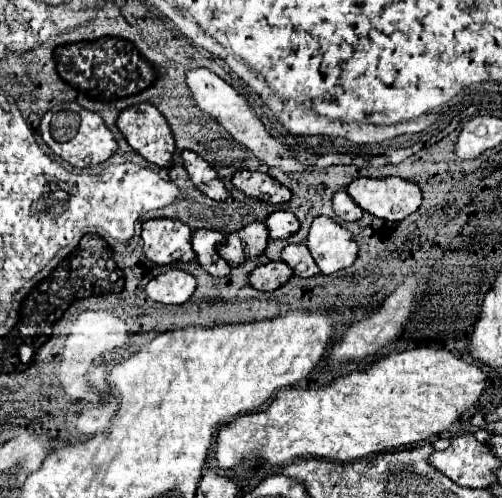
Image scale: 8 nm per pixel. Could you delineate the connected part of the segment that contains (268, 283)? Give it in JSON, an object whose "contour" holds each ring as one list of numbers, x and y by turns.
{"contour":[[268,262,258,266,252,274,250,274,250,284,256,290,264,290,264,292,272,292,280,286,284,286,290,278,292,278,292,268,286,262]]}

